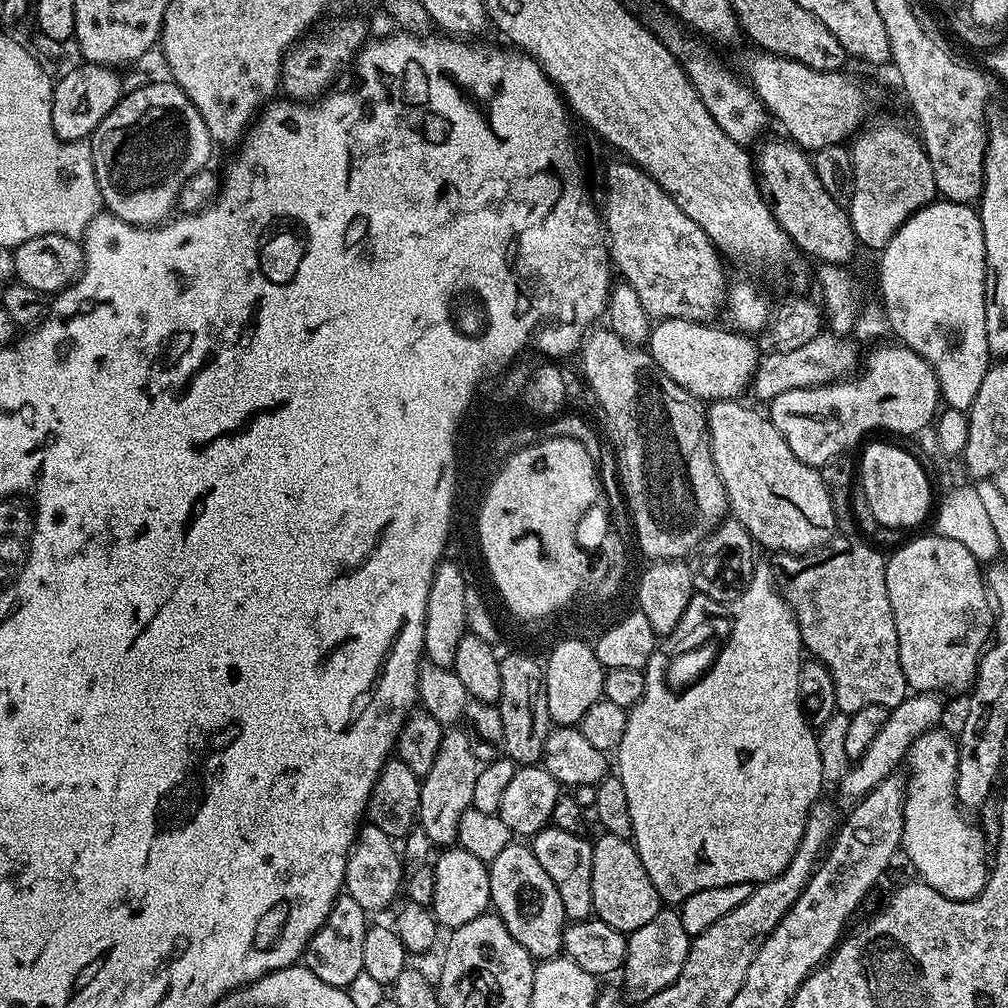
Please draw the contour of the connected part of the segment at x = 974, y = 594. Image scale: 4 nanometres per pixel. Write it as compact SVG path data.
M929 534L902 545L893 556L889 555L884 573L898 630L898 658L902 662L902 674L906 674L909 689L913 693L937 694L944 694L947 688L967 689L976 679L976 669L986 641L994 632L994 605L984 582L981 561L976 560L974 554L962 546L962 542Z

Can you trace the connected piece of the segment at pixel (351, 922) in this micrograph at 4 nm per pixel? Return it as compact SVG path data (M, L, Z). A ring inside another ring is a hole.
M342 894L334 902L326 922L310 938L308 948L302 957L303 967L309 968L322 982L330 982L330 986L347 990L354 978L364 972L362 957L366 930L370 927L370 916L346 894Z

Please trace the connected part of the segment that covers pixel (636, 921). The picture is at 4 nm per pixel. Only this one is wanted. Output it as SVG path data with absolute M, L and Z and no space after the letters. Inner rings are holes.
M600 834L600 837L595 837L590 890L594 890L592 910L595 919L606 922L606 926L614 926L614 930L625 934L644 926L662 909L658 890L654 890L654 882L650 882L650 874L646 874L646 866L642 866L636 845L627 836Z

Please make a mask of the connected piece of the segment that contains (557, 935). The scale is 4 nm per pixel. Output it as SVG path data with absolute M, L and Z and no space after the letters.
M513 842L506 846L488 864L490 874L491 907L495 915L506 922L506 930L528 951L533 961L550 960L561 955L564 947L566 917L562 910L562 897L558 895L558 886L542 870L538 858L534 858L531 847L524 842Z

